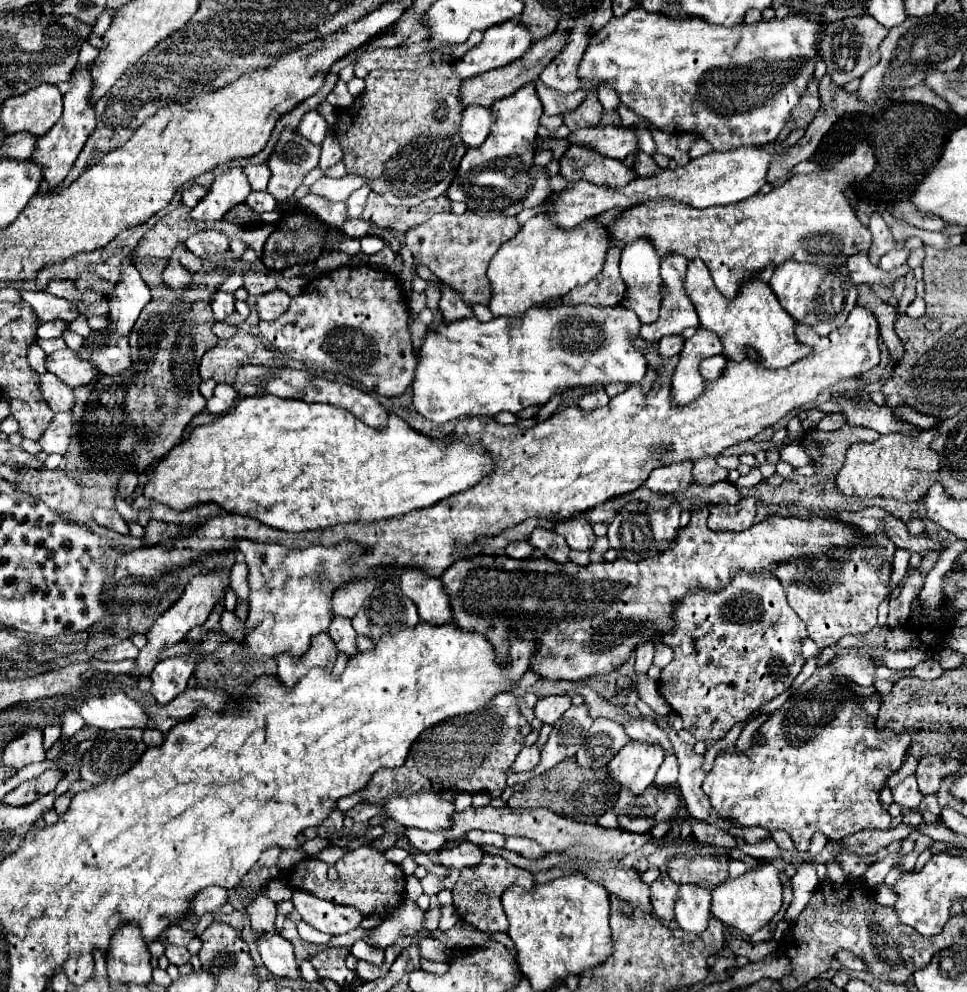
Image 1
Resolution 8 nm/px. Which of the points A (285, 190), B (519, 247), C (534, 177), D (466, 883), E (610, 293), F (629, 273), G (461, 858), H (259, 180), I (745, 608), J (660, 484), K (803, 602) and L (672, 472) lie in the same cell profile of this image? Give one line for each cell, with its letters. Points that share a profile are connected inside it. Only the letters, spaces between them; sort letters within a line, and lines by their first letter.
A
B
C
D
E
F
G
H
I
J L
K

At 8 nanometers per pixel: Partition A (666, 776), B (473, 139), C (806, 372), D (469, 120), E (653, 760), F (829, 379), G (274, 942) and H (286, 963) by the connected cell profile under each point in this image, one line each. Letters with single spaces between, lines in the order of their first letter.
A
B D
C F
E
G H

